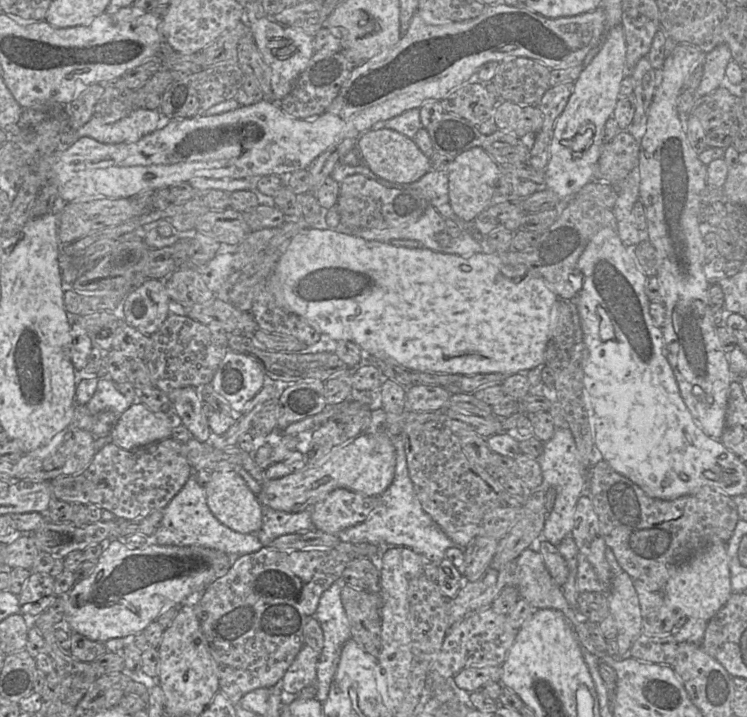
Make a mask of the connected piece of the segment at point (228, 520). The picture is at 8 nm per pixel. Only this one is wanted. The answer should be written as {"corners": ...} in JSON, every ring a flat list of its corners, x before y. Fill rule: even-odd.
{"corners":[[216,470,205,485,207,504,213,515,228,528,244,534,257,534,262,527,262,505,236,471]]}

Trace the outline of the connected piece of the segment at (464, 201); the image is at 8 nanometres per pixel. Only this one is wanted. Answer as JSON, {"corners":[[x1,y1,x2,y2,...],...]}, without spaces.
{"corners":[[473,147,456,156,448,171,450,205,456,215,466,223,472,223,491,205,499,177,498,165,481,147]]}

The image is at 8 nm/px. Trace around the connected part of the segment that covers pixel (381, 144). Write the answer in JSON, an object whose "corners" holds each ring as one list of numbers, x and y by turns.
{"corners":[[368,130,360,135,357,146,363,163,377,176,390,182,410,184,431,170,430,158,423,154,412,139,395,130]]}

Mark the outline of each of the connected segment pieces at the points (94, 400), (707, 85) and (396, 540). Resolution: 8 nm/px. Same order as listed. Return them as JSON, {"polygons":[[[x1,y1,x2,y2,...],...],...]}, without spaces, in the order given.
{"polygons":[[[98,379,94,395,86,404,86,408,91,414,110,410,117,415,118,419,130,407,132,402,117,391,114,384,111,380]],[[719,44,706,53,704,71,701,82,695,90,695,99,712,94,722,85,726,77,726,67,731,60,731,51,726,44]],[[402,435,389,438,392,440,396,455,393,481,379,496,379,503,363,522,340,531,337,536,342,542,370,543,380,550,390,546,408,547,423,555,426,562,439,565,445,558,445,551,455,544,423,510,417,498,409,476]]]}

